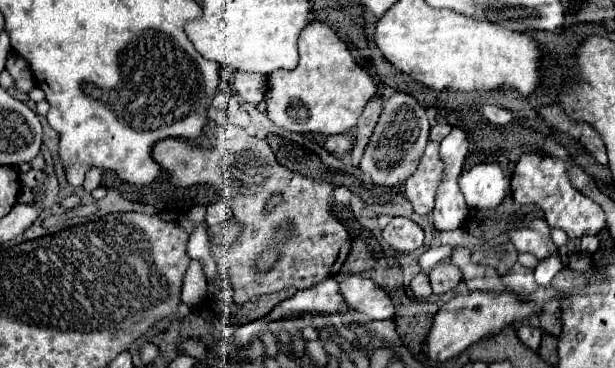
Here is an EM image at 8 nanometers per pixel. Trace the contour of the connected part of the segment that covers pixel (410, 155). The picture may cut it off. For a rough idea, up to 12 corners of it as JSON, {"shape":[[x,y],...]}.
{"shape":[[408,93],[382,99],[360,169],[398,187],[420,163],[430,123]]}

